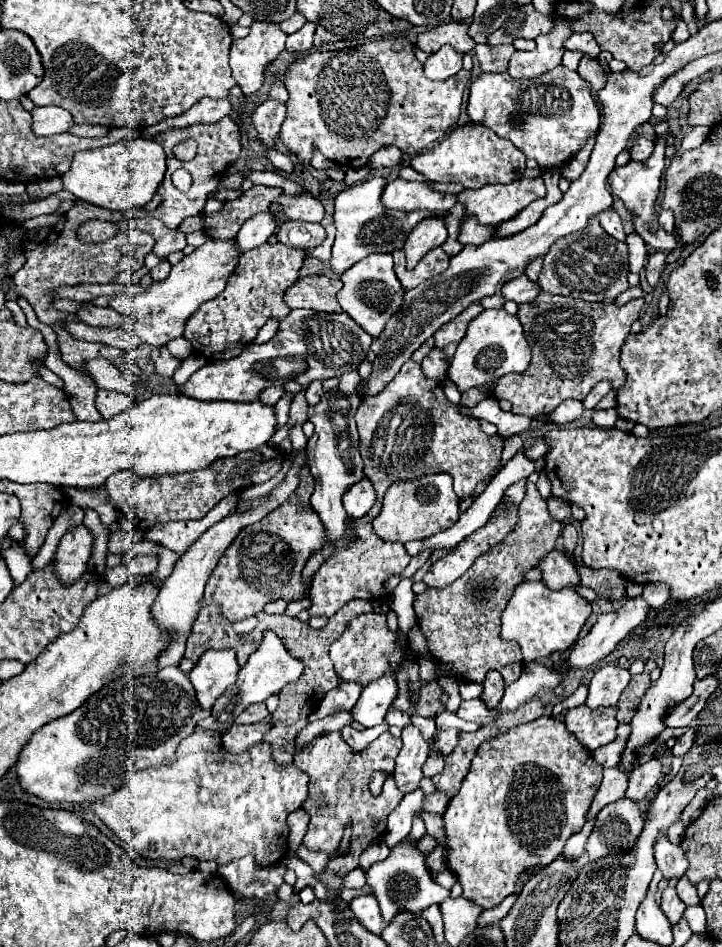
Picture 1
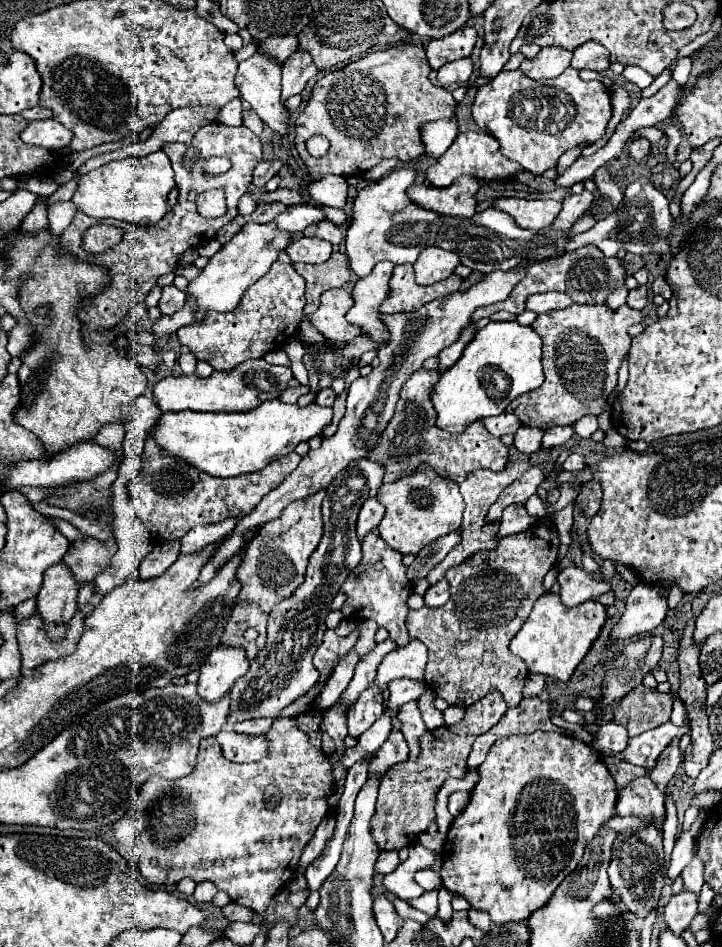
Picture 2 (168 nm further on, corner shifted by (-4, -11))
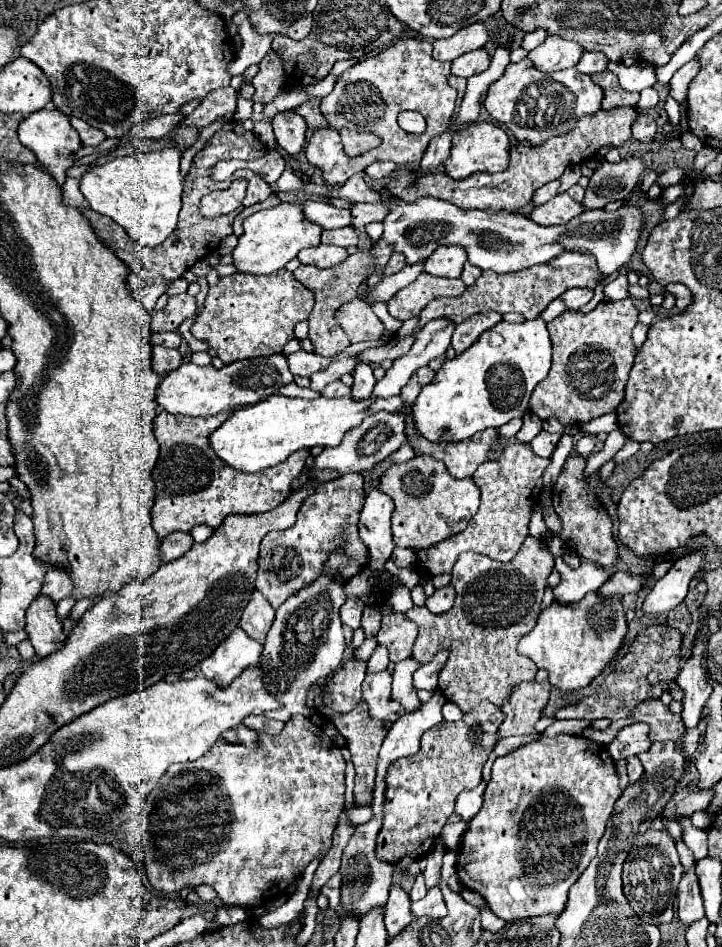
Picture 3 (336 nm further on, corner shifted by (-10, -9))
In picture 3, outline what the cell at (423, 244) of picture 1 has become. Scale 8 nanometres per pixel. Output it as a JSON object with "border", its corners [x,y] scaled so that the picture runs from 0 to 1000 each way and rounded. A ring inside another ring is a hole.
{"border":[[[633,259],[605,261],[602,267],[589,276],[589,286],[602,293],[630,295],[639,290],[644,276],[647,276],[647,267],[641,261]]]}

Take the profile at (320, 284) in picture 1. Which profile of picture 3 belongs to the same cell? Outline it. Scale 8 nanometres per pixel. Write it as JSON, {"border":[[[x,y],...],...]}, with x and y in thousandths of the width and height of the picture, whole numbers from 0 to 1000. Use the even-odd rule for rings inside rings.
{"border":[[[486,316],[464,328],[464,339],[470,339],[472,347],[481,352],[486,362],[497,360],[522,360],[530,352],[530,341],[514,328],[506,316]]]}

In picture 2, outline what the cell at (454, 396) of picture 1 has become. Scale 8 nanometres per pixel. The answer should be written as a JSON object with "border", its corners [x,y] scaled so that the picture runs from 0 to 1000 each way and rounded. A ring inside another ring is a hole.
{"border":[[[694,436],[688,440],[677,440],[677,442],[669,442],[669,449],[686,459],[686,461],[694,461],[699,457],[713,457],[722,447],[719,442],[711,438],[711,436]]]}

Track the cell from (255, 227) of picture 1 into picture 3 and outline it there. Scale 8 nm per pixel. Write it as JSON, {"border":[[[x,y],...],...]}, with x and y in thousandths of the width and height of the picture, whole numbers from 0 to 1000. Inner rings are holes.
{"border":[[[420,212],[420,229],[425,233],[445,238],[447,242],[467,242],[486,238],[486,223],[483,221],[467,221],[450,212]]]}

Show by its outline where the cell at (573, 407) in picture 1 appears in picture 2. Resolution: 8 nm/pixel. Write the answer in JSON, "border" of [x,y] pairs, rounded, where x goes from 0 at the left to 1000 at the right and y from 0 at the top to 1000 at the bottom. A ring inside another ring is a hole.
{"border":[[[766,451],[760,455],[755,455],[752,461],[752,472],[755,474],[766,474],[766,472],[777,472],[783,470],[788,464],[794,461],[794,451]]]}

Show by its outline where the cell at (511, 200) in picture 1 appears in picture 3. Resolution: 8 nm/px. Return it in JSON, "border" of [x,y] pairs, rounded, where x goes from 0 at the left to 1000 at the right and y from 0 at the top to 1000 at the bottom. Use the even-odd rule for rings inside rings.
{"border":[[[777,204],[769,210],[752,216],[744,216],[735,223],[733,231],[747,238],[783,238],[802,225],[807,225],[807,216],[796,214],[785,204]]]}

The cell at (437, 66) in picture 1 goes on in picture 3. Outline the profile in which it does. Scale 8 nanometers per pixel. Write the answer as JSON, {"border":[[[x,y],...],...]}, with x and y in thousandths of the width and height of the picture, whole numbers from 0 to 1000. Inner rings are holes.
{"border":[[[663,52],[663,54],[652,54],[652,56],[644,56],[641,60],[630,62],[625,67],[625,77],[633,79],[633,81],[652,81],[658,77],[666,77],[677,71],[677,58],[672,52]]]}

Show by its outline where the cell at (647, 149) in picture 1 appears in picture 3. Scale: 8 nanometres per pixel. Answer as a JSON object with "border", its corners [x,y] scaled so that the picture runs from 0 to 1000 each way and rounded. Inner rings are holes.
{"border":[[[885,121],[882,128],[877,130],[877,147],[888,149],[891,153],[904,151],[904,147],[907,147],[907,138],[910,138],[910,134],[907,134],[907,126],[899,124],[899,121]]]}

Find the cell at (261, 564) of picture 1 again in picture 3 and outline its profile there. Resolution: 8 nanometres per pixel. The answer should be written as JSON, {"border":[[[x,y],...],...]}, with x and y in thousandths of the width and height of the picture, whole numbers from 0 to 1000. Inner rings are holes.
{"border":[[[481,499],[464,508],[442,510],[434,516],[434,521],[422,525],[422,529],[417,531],[406,556],[392,561],[375,561],[364,567],[359,592],[356,592],[359,601],[356,601],[353,622],[370,630],[378,643],[384,643],[403,626],[436,614],[447,605],[447,595],[453,586],[467,578],[478,576],[478,584],[483,584],[489,592],[475,601],[470,601],[464,609],[470,612],[483,612],[483,609],[497,605],[508,584],[508,578],[494,565],[494,550],[497,550],[497,540],[503,535],[503,527],[506,527],[503,504],[497,499]]]}

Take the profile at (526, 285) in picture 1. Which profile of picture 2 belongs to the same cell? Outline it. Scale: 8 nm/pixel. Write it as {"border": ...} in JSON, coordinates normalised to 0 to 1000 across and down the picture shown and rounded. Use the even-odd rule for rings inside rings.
{"border":[[[744,309],[730,316],[730,326],[741,331],[758,331],[794,322],[794,316],[783,309]]]}

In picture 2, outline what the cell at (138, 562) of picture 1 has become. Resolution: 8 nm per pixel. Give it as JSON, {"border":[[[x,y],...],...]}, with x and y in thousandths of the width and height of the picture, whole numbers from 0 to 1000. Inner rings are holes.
{"border":[[[234,571],[234,573],[217,573],[212,582],[195,592],[193,597],[193,607],[195,611],[209,611],[226,607],[245,590],[248,586],[248,571]]]}

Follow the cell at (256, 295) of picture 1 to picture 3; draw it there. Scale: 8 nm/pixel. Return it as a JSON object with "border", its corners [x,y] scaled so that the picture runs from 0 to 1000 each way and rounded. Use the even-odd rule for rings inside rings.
{"border":[[[386,284],[375,290],[328,288],[306,293],[303,299],[289,305],[284,326],[270,337],[265,352],[270,358],[287,360],[309,383],[370,377],[392,371],[392,364],[406,358],[409,343],[428,335],[434,320],[434,309],[398,284]]]}

